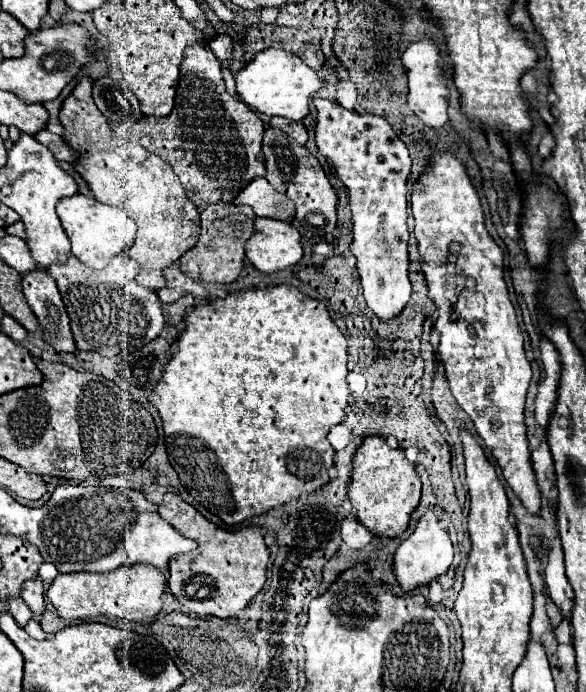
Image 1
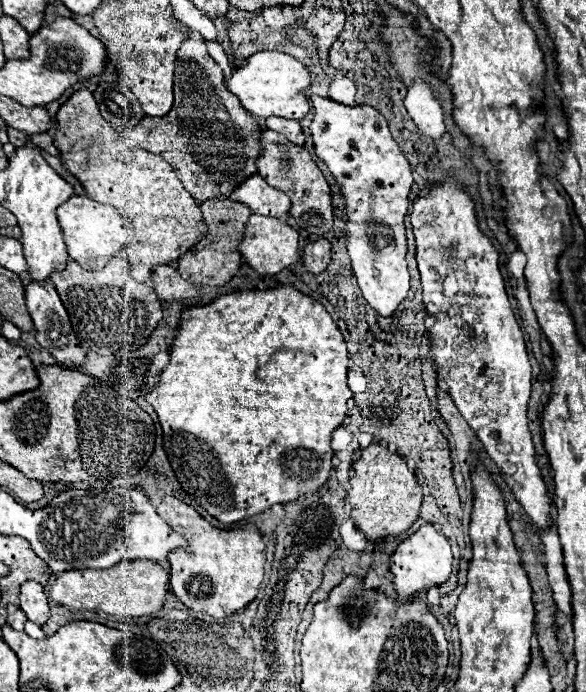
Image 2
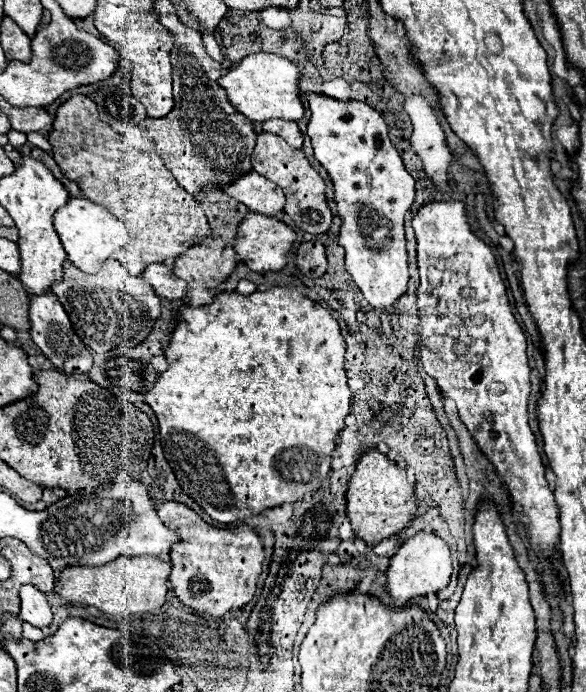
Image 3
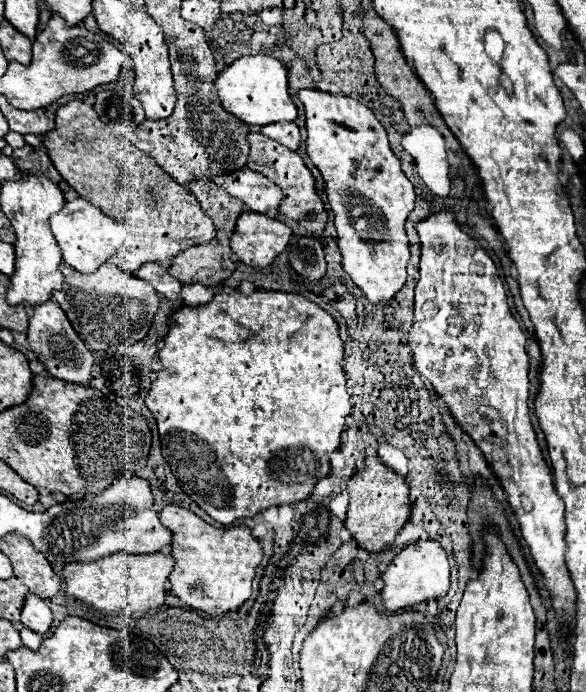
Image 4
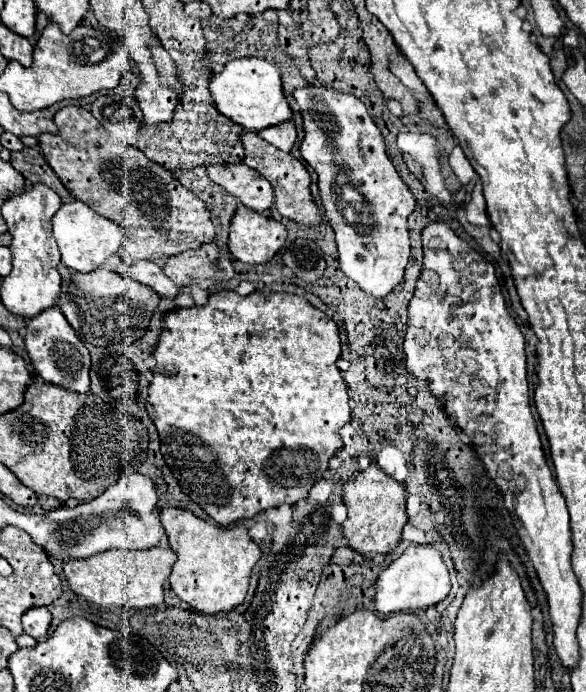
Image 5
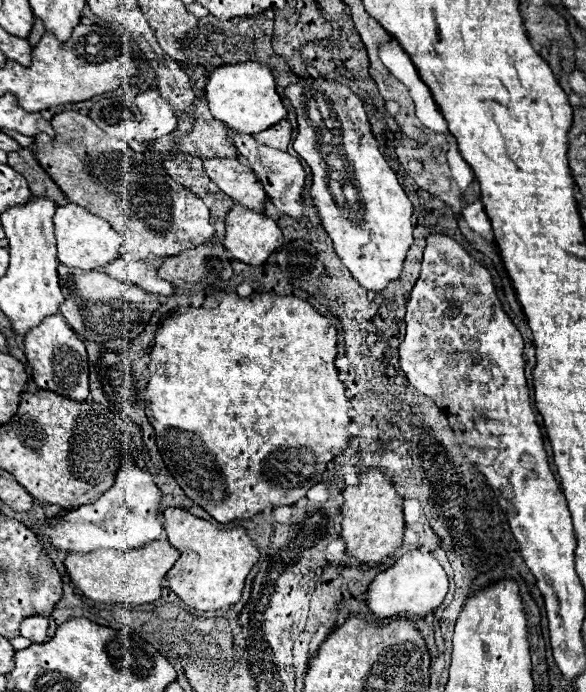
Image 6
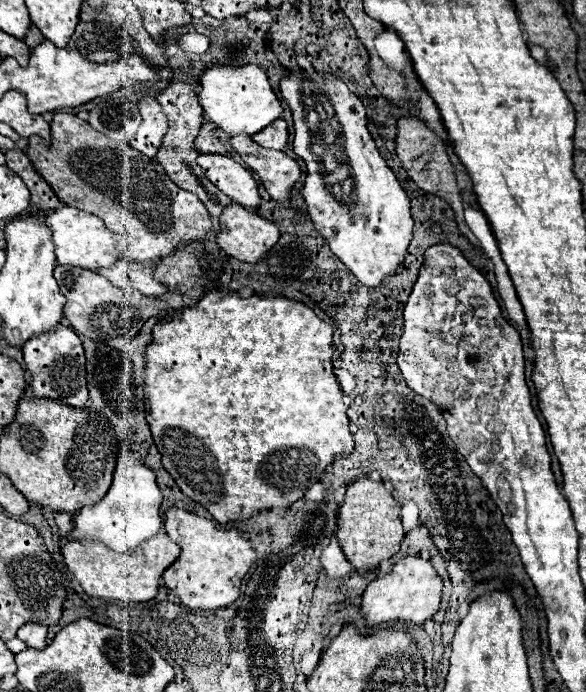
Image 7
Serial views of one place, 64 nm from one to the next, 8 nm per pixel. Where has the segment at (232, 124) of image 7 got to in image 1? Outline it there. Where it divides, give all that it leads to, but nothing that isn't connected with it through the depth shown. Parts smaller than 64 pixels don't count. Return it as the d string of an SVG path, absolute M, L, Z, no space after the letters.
M282 48L258 52L256 58L234 76L234 80L240 100L246 102L254 112L262 112L266 116L284 116L296 122L308 116L310 100L314 100L314 94L322 88L318 74L296 54Z

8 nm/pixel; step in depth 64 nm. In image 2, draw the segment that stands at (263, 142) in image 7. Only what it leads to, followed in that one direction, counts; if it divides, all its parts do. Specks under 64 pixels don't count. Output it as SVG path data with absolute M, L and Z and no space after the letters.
M268 118L266 128L282 132L290 142L304 146L304 134L302 134L302 128L300 128L298 122L290 122L290 120L284 120L284 118Z

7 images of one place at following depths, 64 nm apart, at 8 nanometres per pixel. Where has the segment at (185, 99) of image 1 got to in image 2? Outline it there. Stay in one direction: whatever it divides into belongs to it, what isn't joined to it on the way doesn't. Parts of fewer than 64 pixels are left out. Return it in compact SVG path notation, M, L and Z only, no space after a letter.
M192 30L178 50L174 108L170 114L158 120L142 118L136 126L126 128L122 134L130 146L162 156L176 170L192 198L202 204L214 196L228 198L230 192L258 172L256 158L260 154L260 132L258 122L242 108L238 98L226 90L222 70L210 58L200 32Z

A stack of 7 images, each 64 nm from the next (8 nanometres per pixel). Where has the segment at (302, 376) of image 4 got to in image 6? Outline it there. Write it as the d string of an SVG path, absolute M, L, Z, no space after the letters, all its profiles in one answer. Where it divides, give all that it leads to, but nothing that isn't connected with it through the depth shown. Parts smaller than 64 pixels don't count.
M214 292L206 296L200 308L178 308L172 316L162 320L160 328L156 330L154 346L150 350L150 380L146 388L146 398L150 402L150 424L156 432L158 450L182 486L188 498L192 498L198 506L202 506L214 520L228 524L232 520L244 520L260 514L264 508L274 506L292 506L300 498L306 496L308 488L322 480L326 472L326 464L334 460L342 450L348 448L348 434L346 424L350 424L348 416L348 398L344 396L344 384L338 378L338 368L334 366L336 350L336 328L320 316L308 302L296 296L278 296L278 294L252 294L248 298L240 298L236 292Z

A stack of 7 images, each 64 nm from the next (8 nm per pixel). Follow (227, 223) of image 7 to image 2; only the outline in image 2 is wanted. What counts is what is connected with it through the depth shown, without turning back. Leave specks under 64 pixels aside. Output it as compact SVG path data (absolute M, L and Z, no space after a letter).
M250 216L246 224L246 238L240 242L240 252L246 264L260 274L276 274L290 264L300 260L300 246L298 246L298 232L280 220L270 220L268 216Z

